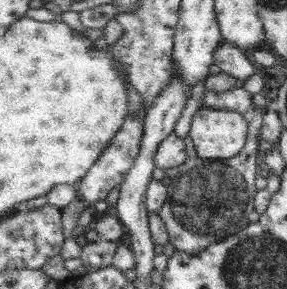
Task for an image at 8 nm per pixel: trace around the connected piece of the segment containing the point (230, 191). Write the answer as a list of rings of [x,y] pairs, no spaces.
[[[254,107],[254,117],[249,123],[247,141],[240,152],[228,158],[205,159],[197,156],[196,149],[188,150],[187,160],[178,170],[168,170],[168,200],[158,214],[168,231],[169,242],[175,250],[196,254],[205,246],[222,242],[240,232],[249,223],[248,214],[254,212],[256,164],[258,158],[259,130],[266,110]]]

